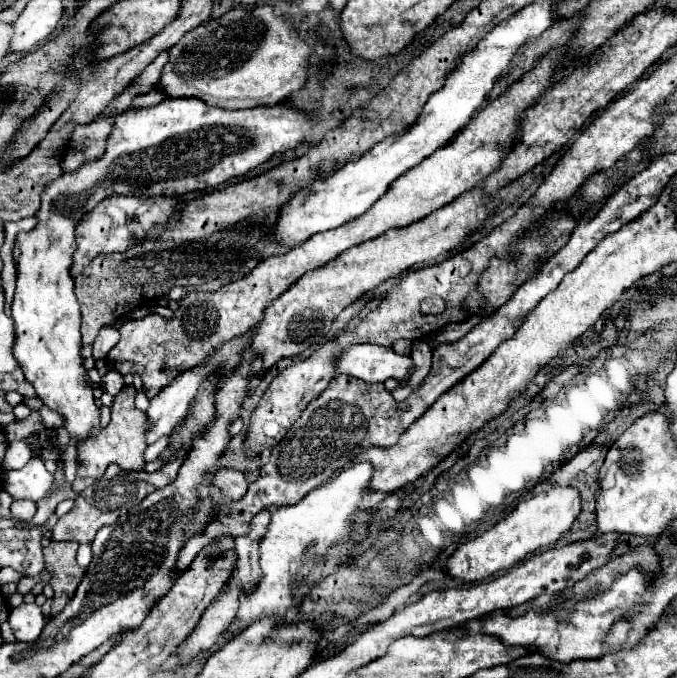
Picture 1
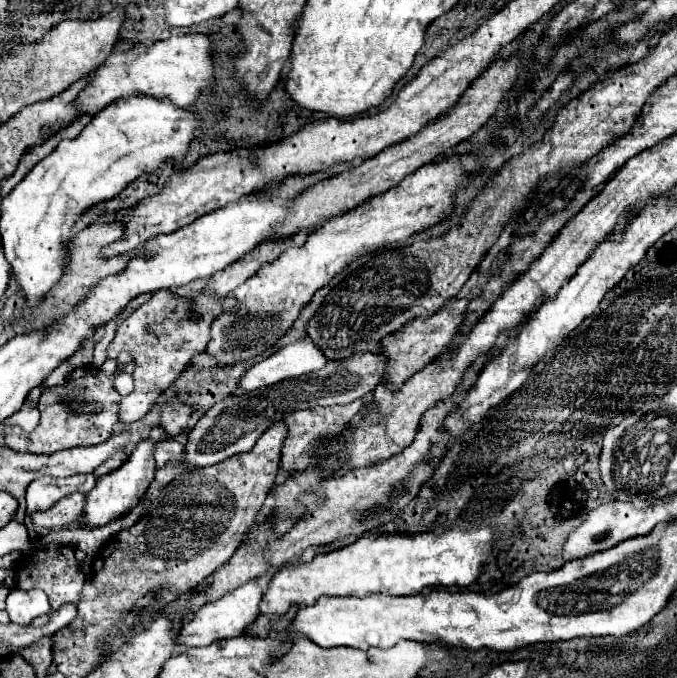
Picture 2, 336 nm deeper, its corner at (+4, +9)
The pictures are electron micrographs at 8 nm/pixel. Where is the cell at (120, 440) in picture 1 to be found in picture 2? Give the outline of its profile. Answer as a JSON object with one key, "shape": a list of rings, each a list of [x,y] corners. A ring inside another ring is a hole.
{"shape":[[[84,366],[84,368],[74,368],[72,370],[72,374],[68,376],[68,380],[66,380],[66,384],[62,384],[62,386],[52,386],[52,388],[48,388],[48,390],[44,390],[42,394],[40,394],[40,398],[38,398],[38,410],[40,410],[40,424],[30,432],[30,434],[26,434],[22,428],[18,428],[18,426],[6,426],[4,428],[4,440],[6,440],[6,446],[10,446],[12,450],[18,450],[18,452],[32,452],[32,454],[52,454],[52,452],[58,452],[58,450],[68,450],[68,448],[76,448],[76,446],[96,446],[96,444],[102,444],[102,442],[106,442],[110,436],[112,436],[112,432],[114,432],[114,426],[118,424],[118,406],[120,406],[120,394],[114,390],[114,386],[112,386],[112,382],[114,382],[114,376],[116,376],[116,372],[112,374],[112,376],[108,376],[108,374],[102,374],[98,368],[94,368],[94,366]]]}

